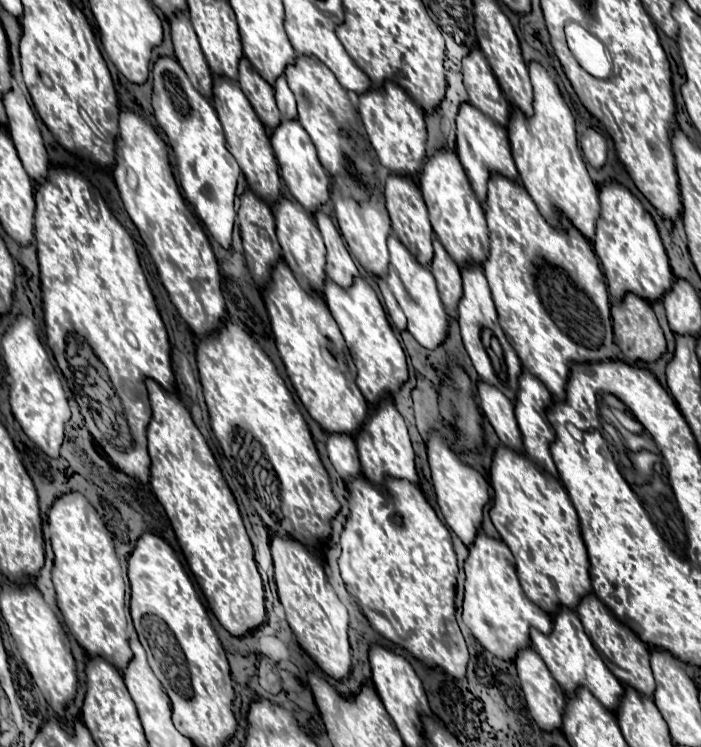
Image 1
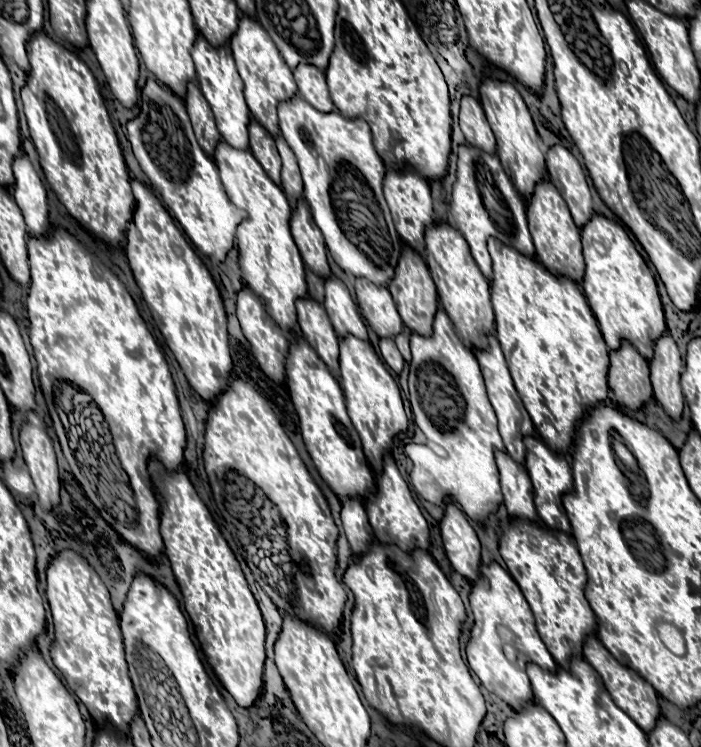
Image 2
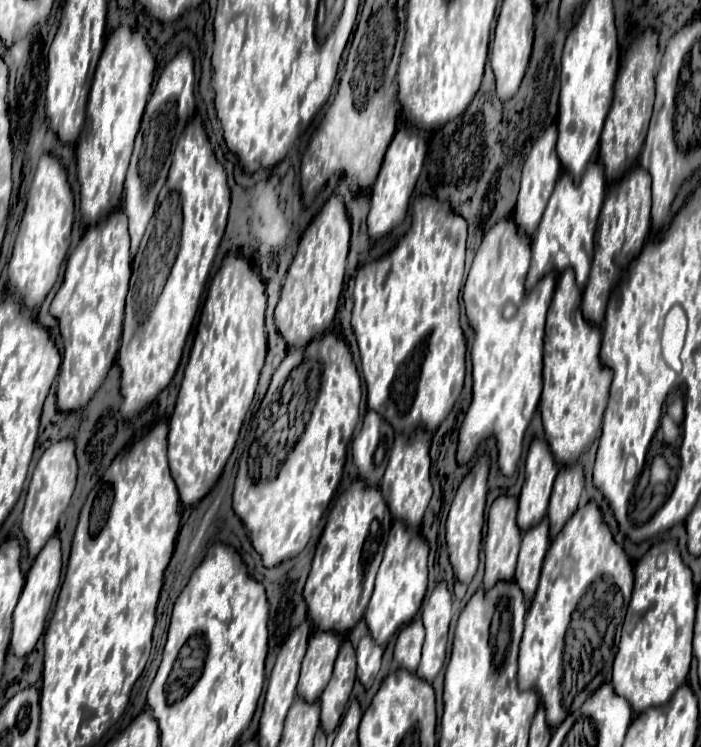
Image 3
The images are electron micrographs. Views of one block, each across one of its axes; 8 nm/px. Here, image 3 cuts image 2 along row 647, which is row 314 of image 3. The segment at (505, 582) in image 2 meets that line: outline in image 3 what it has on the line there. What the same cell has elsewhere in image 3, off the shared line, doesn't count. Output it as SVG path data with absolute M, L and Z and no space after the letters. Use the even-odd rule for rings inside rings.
M512 218L498 220L484 234L462 292L466 316L476 332L476 338L470 352L474 378L472 404L460 428L456 458L460 464L466 464L480 440L494 434L498 440L498 464L504 476L510 476L516 470L524 430L530 424L540 400L544 320L556 286L556 274L550 272L542 276L532 290L526 290L524 280L528 266L530 238L518 232ZM508 304L516 308L512 316L506 316Z

